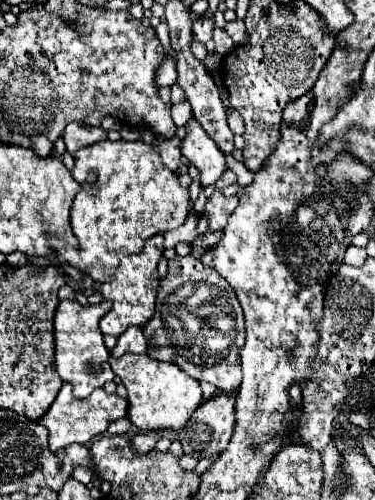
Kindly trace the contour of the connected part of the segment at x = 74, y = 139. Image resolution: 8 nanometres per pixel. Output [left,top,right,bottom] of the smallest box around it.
[63,123,107,155]

